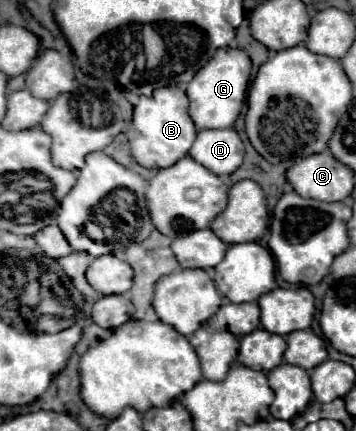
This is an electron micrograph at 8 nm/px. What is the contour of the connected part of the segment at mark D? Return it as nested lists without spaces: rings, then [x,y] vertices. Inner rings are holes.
[[[234,128],[200,130],[190,156],[218,176],[232,174],[242,164],[244,144]]]

